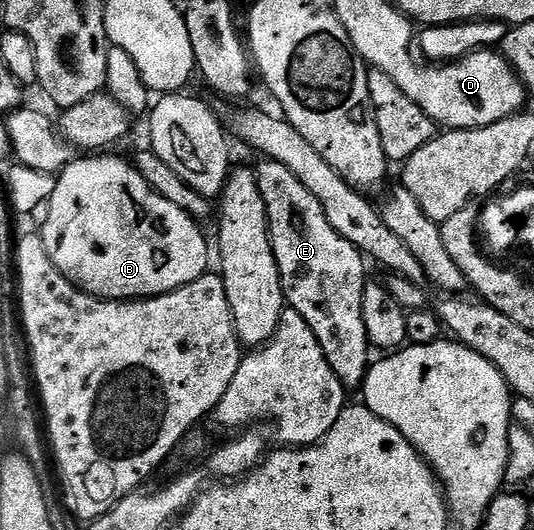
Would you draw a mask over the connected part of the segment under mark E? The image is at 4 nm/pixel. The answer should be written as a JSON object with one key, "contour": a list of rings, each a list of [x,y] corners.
{"contour":[[[263,159],[261,163],[262,165],[257,165],[256,175],[266,207],[266,220],[270,224],[270,241],[276,266],[280,270],[285,303],[296,310],[296,314],[300,314],[300,318],[304,318],[308,326],[312,326],[312,334],[316,334],[316,342],[320,342],[320,350],[324,350],[324,358],[328,358],[328,366],[332,366],[336,378],[340,378],[340,382],[348,390],[361,389],[366,380],[366,370],[372,363],[372,349],[362,317],[362,299],[368,283],[367,261],[358,248],[352,246],[352,242],[332,230],[332,222],[324,218],[320,202],[312,198],[312,193],[304,187],[304,182],[300,182],[300,178],[296,178],[296,174],[288,170],[288,166],[280,166],[280,162],[267,159]]]}

